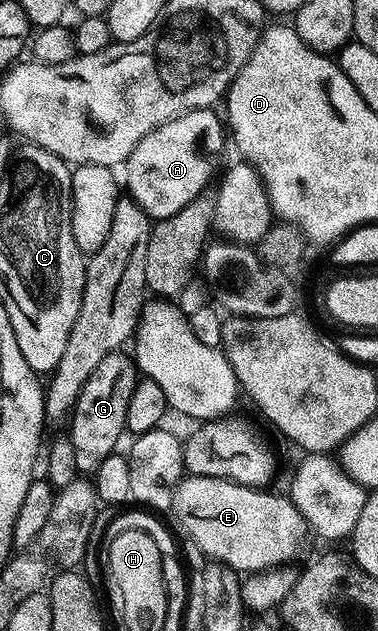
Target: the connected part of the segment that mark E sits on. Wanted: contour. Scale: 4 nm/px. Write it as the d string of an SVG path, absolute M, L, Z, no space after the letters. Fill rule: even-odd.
M185 474L184 478L172 488L170 511L171 514L176 514L181 532L194 537L194 541L198 541L198 545L204 550L205 556L224 562L241 573L259 573L287 562L286 559L295 553L300 538L303 537L304 531L306 532L304 518L292 504L291 498L279 499L270 492L268 489L241 487L229 479Z

